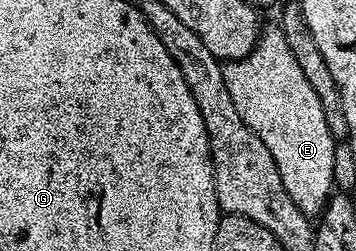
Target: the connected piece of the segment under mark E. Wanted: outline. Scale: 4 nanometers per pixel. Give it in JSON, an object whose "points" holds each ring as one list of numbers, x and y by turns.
{"points":[[265,27,250,55,241,60,227,61,223,69,226,90,238,109,238,115,250,130,254,130,254,134,258,134,258,138,262,138,262,142,266,142,266,150,270,150,270,158,274,158,274,166,278,166,282,186,286,186,286,194,290,194,294,206,298,206,304,216,319,217,334,192,334,150,338,140,332,134,329,113,325,112,318,94,314,94,314,86,310,86,298,66,282,28]]}

